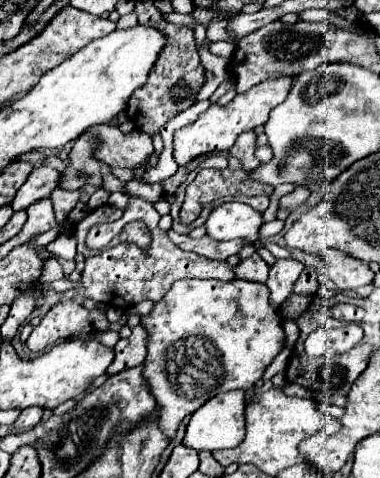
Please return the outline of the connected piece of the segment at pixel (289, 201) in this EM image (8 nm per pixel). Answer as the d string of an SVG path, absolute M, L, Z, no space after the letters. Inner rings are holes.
M297 186L293 192L285 194L285 196L279 200L279 208L285 208L285 210L293 212L293 210L297 210L307 198L309 198L309 190Z

